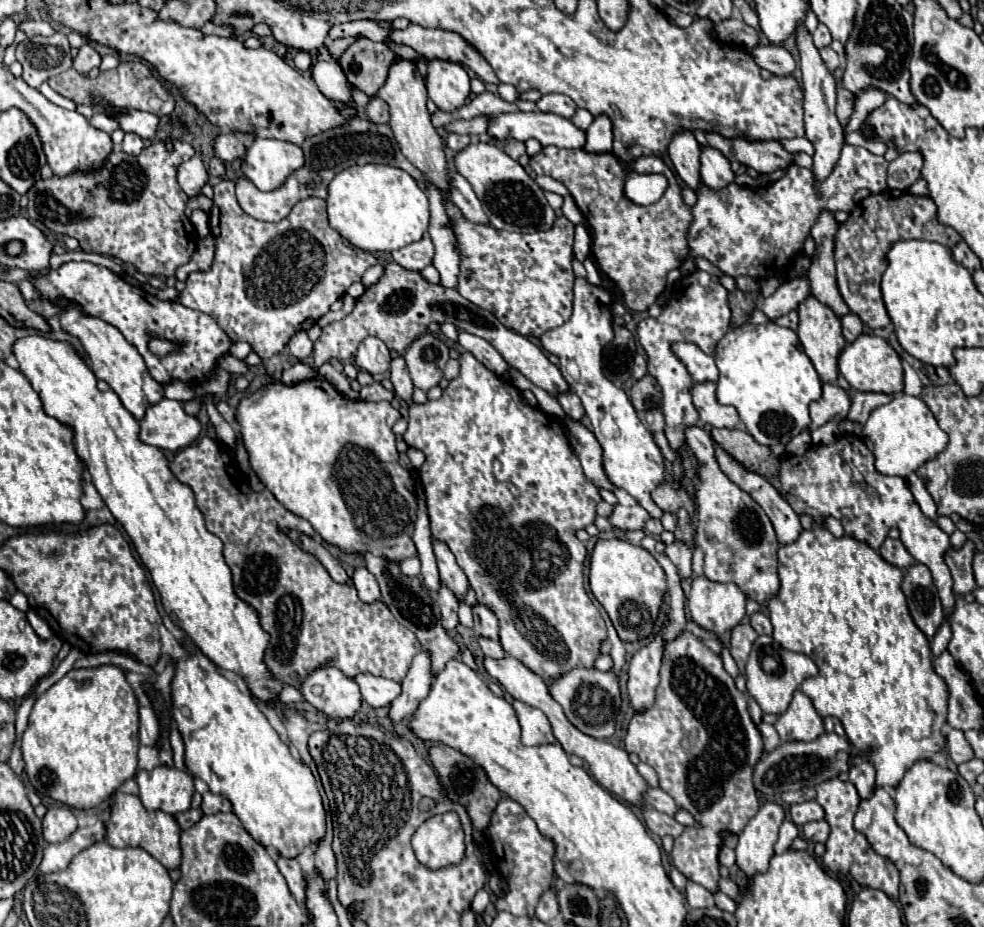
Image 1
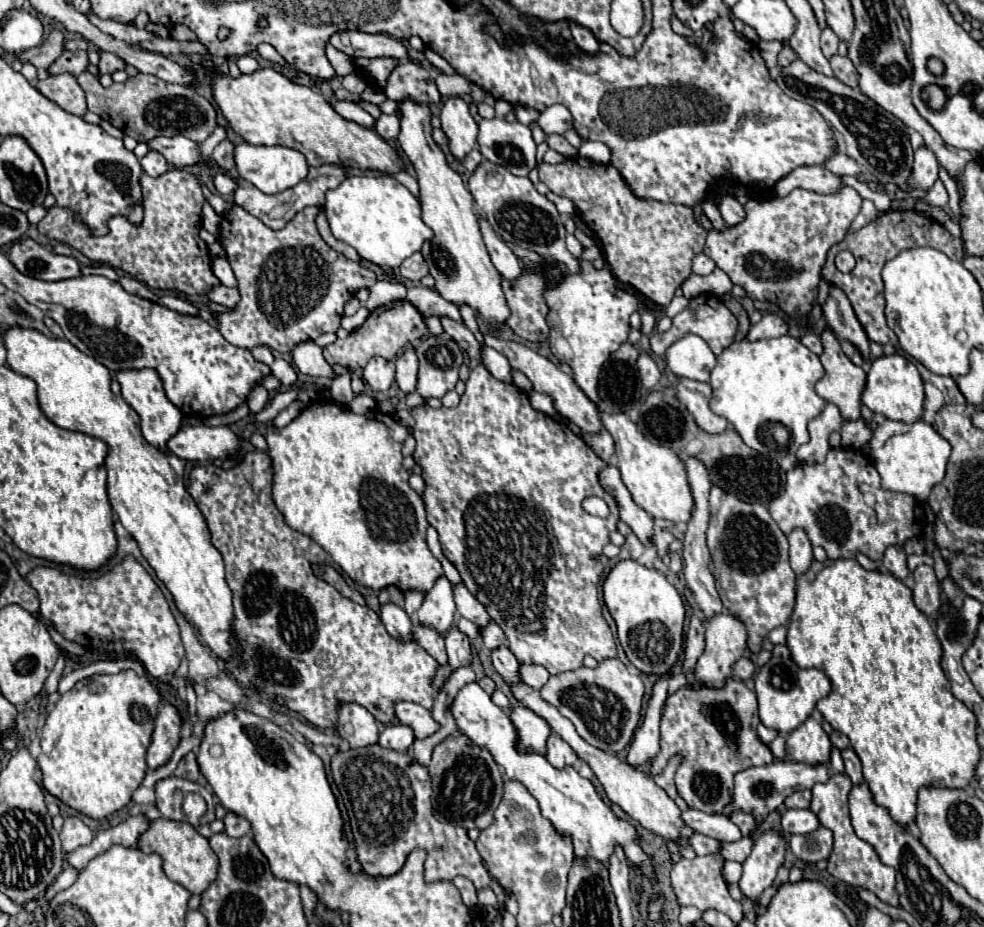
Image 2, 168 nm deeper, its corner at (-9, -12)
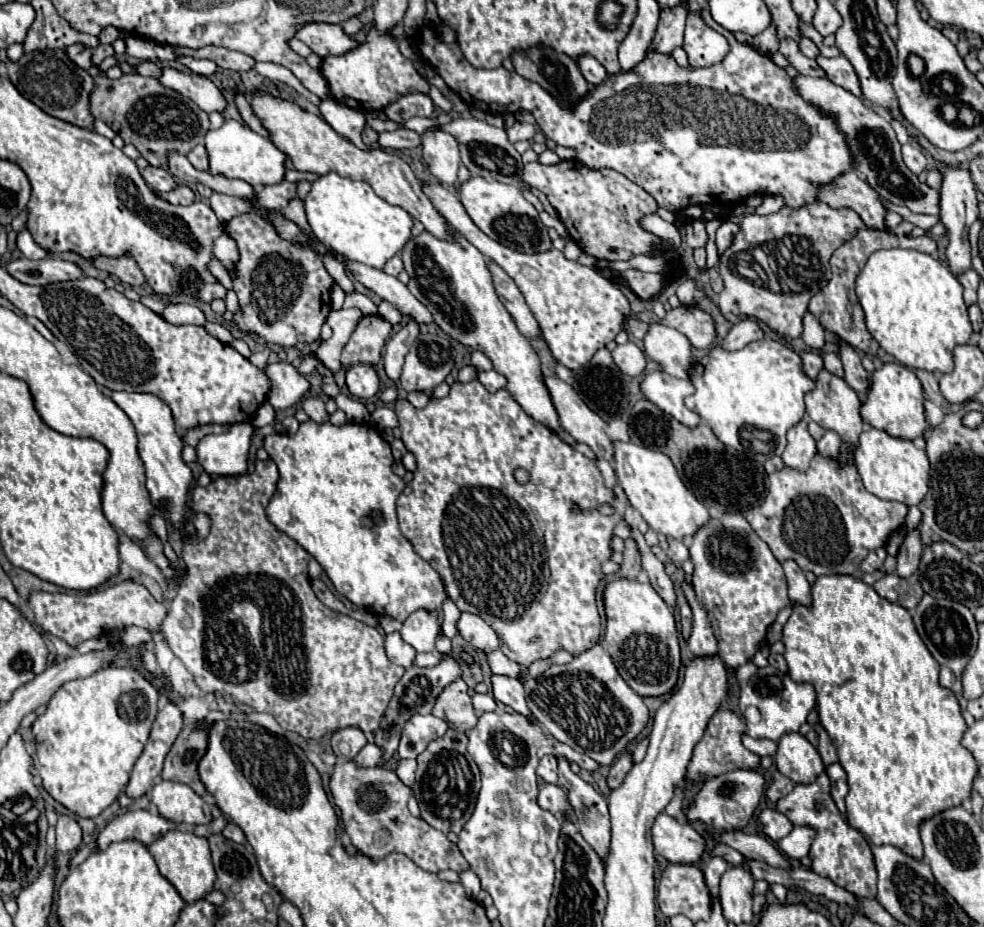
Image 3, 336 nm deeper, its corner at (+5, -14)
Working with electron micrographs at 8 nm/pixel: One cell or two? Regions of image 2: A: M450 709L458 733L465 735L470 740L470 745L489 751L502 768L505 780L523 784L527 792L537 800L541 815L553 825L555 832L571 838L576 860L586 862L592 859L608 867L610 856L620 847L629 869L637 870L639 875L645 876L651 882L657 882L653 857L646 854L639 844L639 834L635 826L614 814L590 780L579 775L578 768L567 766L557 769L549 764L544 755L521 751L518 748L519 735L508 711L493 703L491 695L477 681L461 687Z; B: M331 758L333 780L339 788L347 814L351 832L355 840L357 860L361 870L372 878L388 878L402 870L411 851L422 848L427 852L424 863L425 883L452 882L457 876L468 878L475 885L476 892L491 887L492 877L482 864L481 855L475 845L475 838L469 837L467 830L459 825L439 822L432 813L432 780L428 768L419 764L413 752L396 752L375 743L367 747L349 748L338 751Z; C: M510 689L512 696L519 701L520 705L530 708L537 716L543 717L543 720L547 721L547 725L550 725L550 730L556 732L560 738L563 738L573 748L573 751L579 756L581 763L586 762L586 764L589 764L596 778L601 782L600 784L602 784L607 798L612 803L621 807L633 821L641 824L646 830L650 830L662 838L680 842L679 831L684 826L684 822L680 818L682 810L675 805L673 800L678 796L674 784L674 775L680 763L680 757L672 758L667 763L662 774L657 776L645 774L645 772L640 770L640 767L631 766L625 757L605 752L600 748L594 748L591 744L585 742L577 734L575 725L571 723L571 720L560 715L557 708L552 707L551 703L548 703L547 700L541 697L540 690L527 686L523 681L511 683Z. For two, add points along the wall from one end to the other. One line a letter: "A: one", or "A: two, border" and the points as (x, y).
A: one
B: one
C: two, border (652, 776), (652, 779), (672, 799)

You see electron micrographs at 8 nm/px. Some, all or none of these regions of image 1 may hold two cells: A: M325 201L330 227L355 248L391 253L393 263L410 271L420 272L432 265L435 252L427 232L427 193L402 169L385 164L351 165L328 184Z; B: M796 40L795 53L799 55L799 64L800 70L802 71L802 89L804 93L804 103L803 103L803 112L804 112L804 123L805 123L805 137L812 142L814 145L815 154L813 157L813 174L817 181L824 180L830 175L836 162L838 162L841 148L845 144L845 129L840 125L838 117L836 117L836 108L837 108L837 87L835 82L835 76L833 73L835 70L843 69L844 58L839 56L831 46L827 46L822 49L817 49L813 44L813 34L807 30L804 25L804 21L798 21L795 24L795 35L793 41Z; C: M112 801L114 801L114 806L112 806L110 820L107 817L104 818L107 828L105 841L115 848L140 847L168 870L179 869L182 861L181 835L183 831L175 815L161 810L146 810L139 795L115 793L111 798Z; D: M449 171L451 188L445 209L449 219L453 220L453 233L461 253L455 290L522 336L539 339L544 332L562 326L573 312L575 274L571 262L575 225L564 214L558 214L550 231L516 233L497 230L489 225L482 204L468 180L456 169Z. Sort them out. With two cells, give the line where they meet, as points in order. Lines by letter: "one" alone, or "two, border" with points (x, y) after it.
A: two, border (426, 230), (419, 239), (393, 249), (390, 252)
B: two, border (819, 49), (818, 53), (821, 60), (833, 72)
C: one
D: two, border (448, 200), (470, 222), (488, 225)

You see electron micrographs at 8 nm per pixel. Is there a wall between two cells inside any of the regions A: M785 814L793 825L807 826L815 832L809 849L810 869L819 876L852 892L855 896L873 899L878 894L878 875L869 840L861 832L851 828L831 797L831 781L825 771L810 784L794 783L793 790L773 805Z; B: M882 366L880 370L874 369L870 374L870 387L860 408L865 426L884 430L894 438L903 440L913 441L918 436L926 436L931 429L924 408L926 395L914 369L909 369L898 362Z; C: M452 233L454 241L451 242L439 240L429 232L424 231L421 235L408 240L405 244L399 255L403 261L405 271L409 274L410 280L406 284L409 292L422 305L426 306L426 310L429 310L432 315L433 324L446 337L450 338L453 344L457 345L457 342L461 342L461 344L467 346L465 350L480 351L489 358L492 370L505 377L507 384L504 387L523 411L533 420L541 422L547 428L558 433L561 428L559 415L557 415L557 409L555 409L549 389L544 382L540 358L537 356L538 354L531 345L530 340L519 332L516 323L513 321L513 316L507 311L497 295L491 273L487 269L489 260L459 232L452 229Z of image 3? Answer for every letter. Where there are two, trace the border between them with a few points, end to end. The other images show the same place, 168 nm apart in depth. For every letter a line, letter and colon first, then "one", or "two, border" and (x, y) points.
A: one
B: one
C: one

